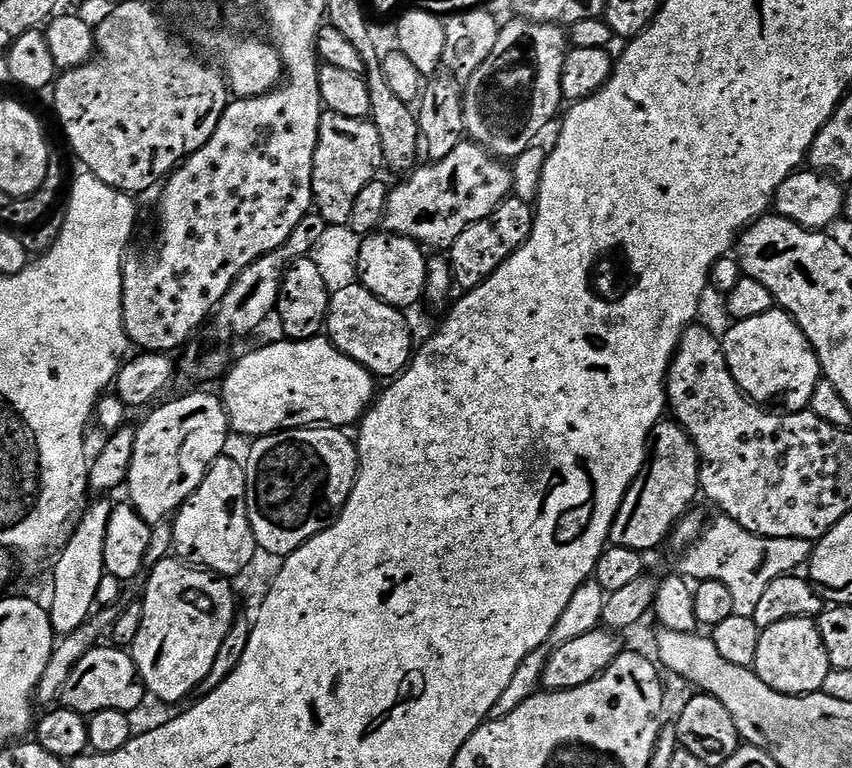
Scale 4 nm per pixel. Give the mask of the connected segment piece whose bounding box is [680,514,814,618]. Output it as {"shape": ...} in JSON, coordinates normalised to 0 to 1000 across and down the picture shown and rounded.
{"shape":[[[843,669],[842,673],[825,689],[825,693],[802,719],[798,729],[798,742],[812,758],[845,757],[856,766],[860,777],[863,802],[883,805],[885,796],[906,755],[933,746],[947,736],[955,712],[952,703],[938,703],[937,701],[899,701],[886,698],[878,690],[862,680],[856,672]]]}

